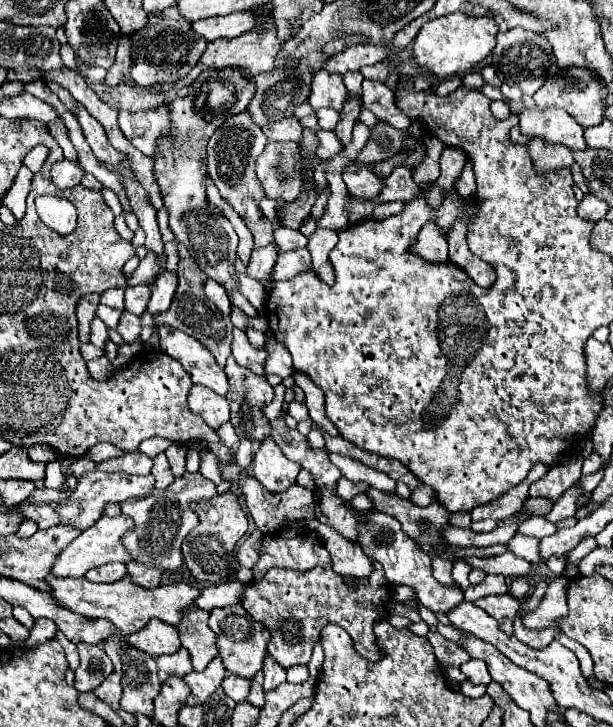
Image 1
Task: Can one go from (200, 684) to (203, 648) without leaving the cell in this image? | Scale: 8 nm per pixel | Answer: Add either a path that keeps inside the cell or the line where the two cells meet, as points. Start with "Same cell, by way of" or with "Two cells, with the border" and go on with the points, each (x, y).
Two cells, with the border (194, 671), (203, 672), (203, 670), (205, 670), (205, 668), (207, 668), (207, 666), (215, 658), (220, 657)

